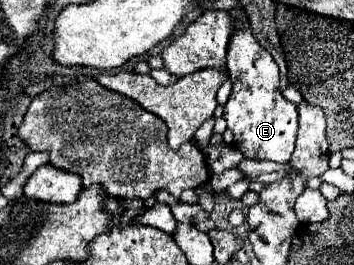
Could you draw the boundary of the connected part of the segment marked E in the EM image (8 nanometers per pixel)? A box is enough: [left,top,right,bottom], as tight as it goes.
[224,21,298,163]

